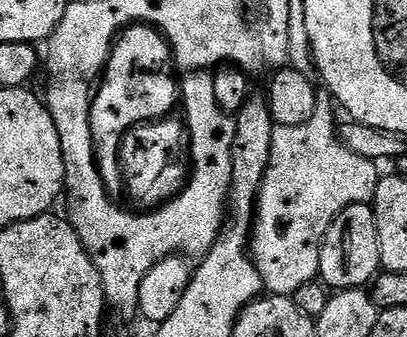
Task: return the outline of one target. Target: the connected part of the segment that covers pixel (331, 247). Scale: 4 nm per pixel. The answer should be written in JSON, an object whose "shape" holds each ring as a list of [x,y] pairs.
{"shape":[[[361,202],[347,206],[335,218],[323,241],[323,251],[319,257],[319,278],[332,291],[354,290],[366,287],[380,270],[381,248],[374,209]]]}

